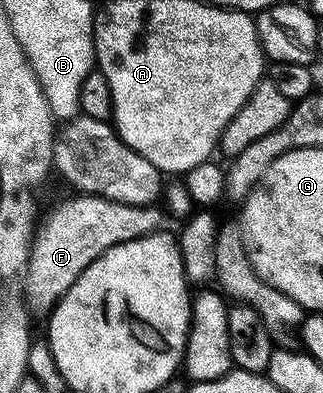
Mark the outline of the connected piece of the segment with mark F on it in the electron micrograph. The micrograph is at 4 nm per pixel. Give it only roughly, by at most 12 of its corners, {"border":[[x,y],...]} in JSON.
{"border":[[77,197],[34,240],[24,294],[49,316],[113,247],[157,235],[165,210]]}

